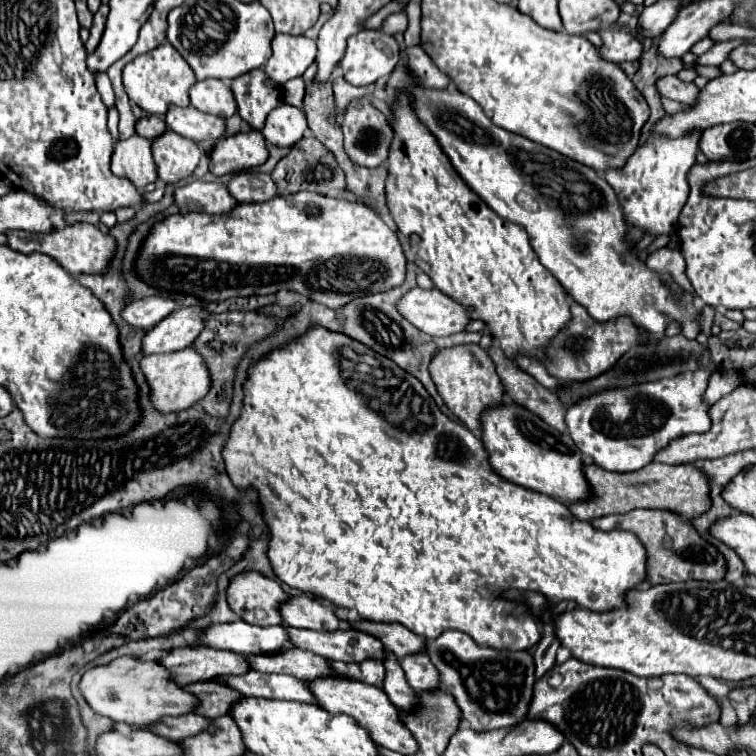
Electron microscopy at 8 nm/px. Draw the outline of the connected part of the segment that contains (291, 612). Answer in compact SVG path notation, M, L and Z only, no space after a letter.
M309 595L291 597L281 607L281 617L289 627L315 629L315 631L335 631L341 627L341 619L335 615L333 605L321 605Z

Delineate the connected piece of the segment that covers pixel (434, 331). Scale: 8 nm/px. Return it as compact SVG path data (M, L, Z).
M415 287L407 291L399 299L397 311L403 315L403 319L431 337L459 333L471 321L463 305L453 303L453 299L443 295L439 289L425 291Z

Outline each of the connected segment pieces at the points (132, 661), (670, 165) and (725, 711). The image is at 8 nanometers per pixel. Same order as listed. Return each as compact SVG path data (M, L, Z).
M129 655L85 671L79 687L95 713L135 727L147 727L155 725L163 717L191 713L197 703L195 695L187 693L171 681L171 673L159 661L143 661Z
M691 131L691 135L681 139L671 139L667 135L649 137L625 163L623 169L609 169L605 173L607 183L615 189L627 223L633 227L645 227L653 235L671 233L677 227L679 213L689 195L687 171L697 163L701 133Z
M723 697L723 699L719 699L719 701L721 701L721 719L719 719L719 723L721 723L723 727L733 727L733 725L739 725L737 713L735 713L733 705L729 703L729 699L727 699L727 697Z

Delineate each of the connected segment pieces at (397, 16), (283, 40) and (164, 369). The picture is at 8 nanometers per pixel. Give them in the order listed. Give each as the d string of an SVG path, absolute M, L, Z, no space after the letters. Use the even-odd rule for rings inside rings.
M401 11L401 13L393 13L393 15L389 15L387 19L385 19L385 23L383 23L383 31L385 33L389 33L389 35L395 35L395 33L405 33L405 29L407 29L407 13L405 11Z
M275 35L273 55L265 63L265 73L279 85L293 77L301 77L305 69L315 61L315 41L307 37Z
M185 347L173 353L159 353L159 355L147 355L141 361L141 369L147 377L147 383L151 385L153 403L159 411L183 411L197 401L201 401L207 391L211 389L211 375L207 371L205 359L201 359L199 351L195 347Z

